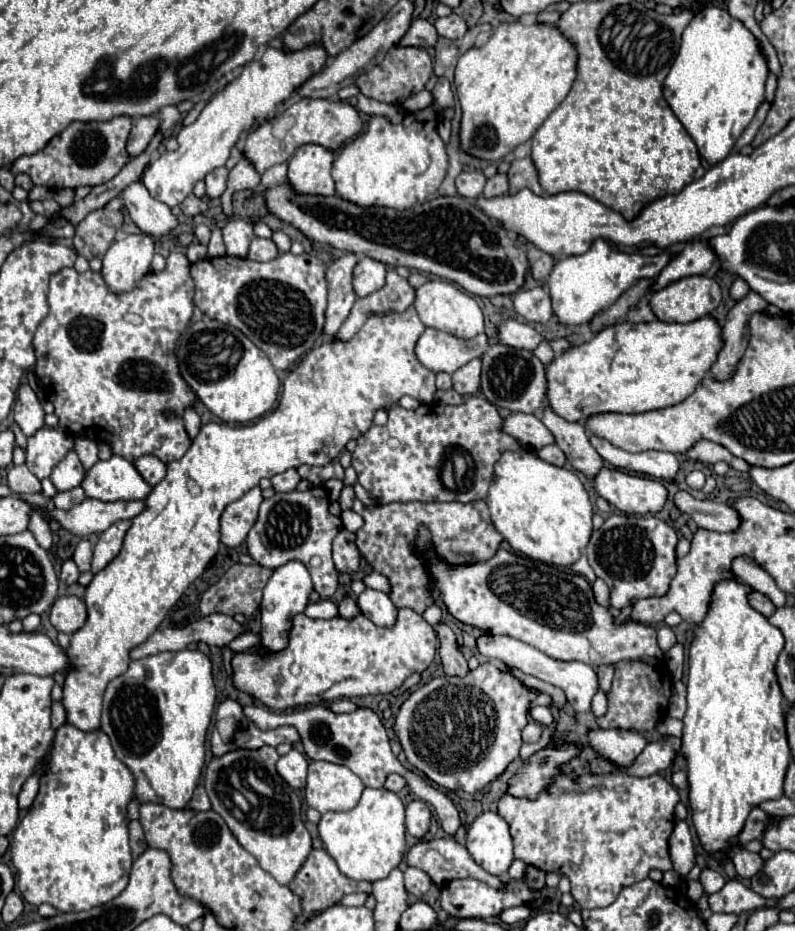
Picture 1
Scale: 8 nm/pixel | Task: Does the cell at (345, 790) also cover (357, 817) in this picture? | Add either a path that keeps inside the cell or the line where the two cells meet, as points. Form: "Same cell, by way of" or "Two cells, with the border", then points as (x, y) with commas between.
Two cells, with the border (322, 814), (325, 814), (326, 812), (341, 812), (352, 810), (352, 808), (355, 808), (358, 805), (358, 802), (362, 797), (365, 787)

